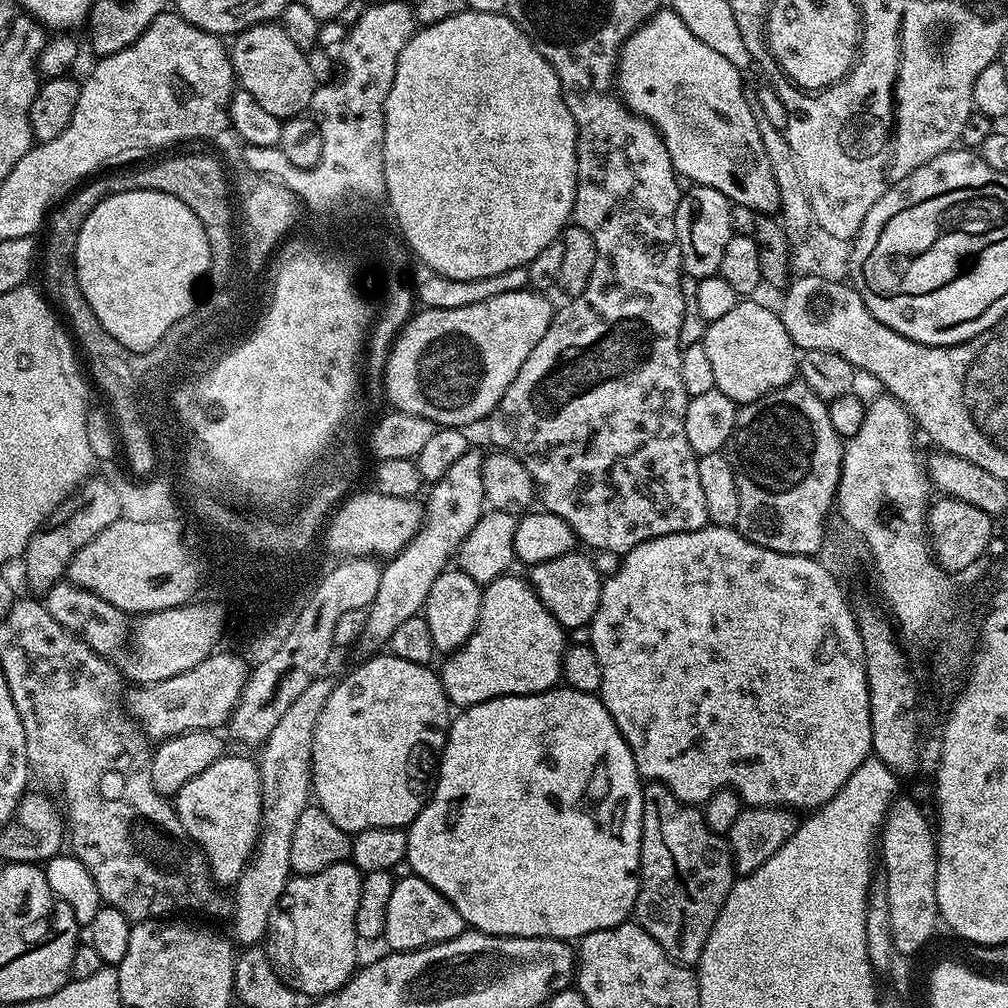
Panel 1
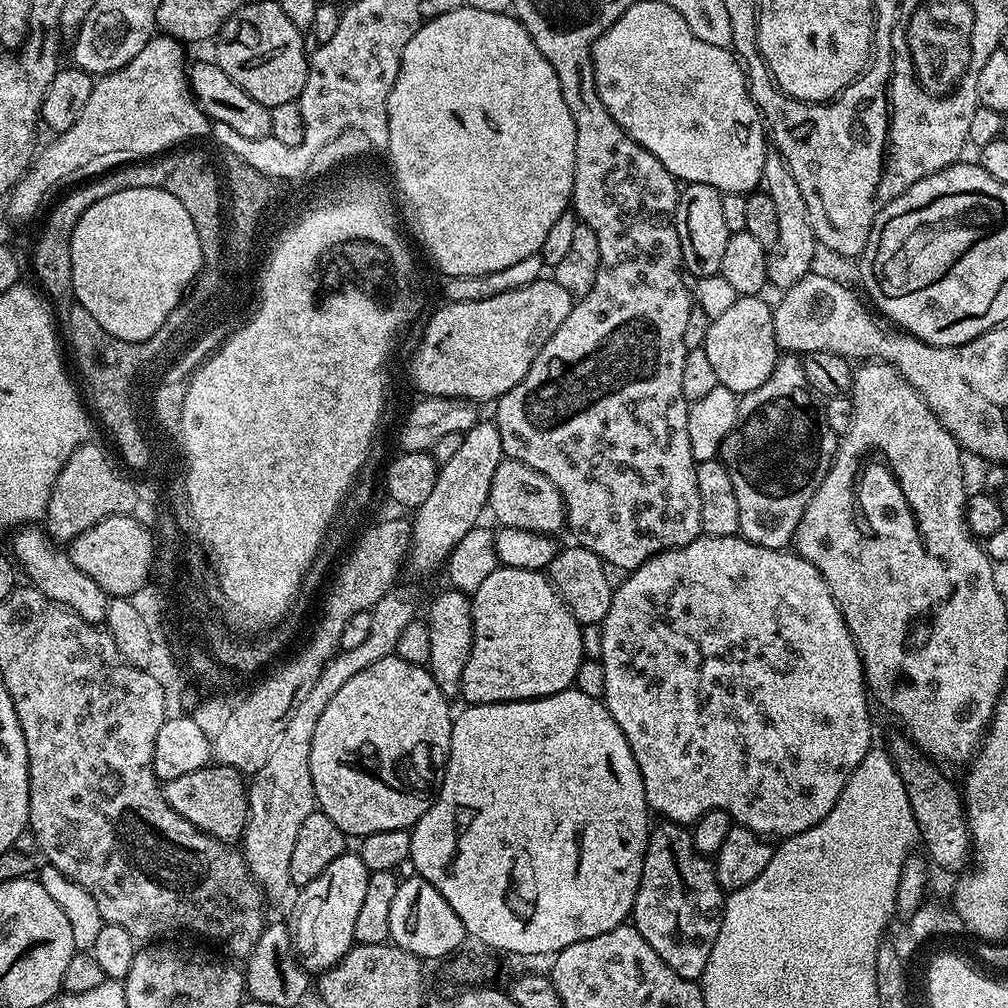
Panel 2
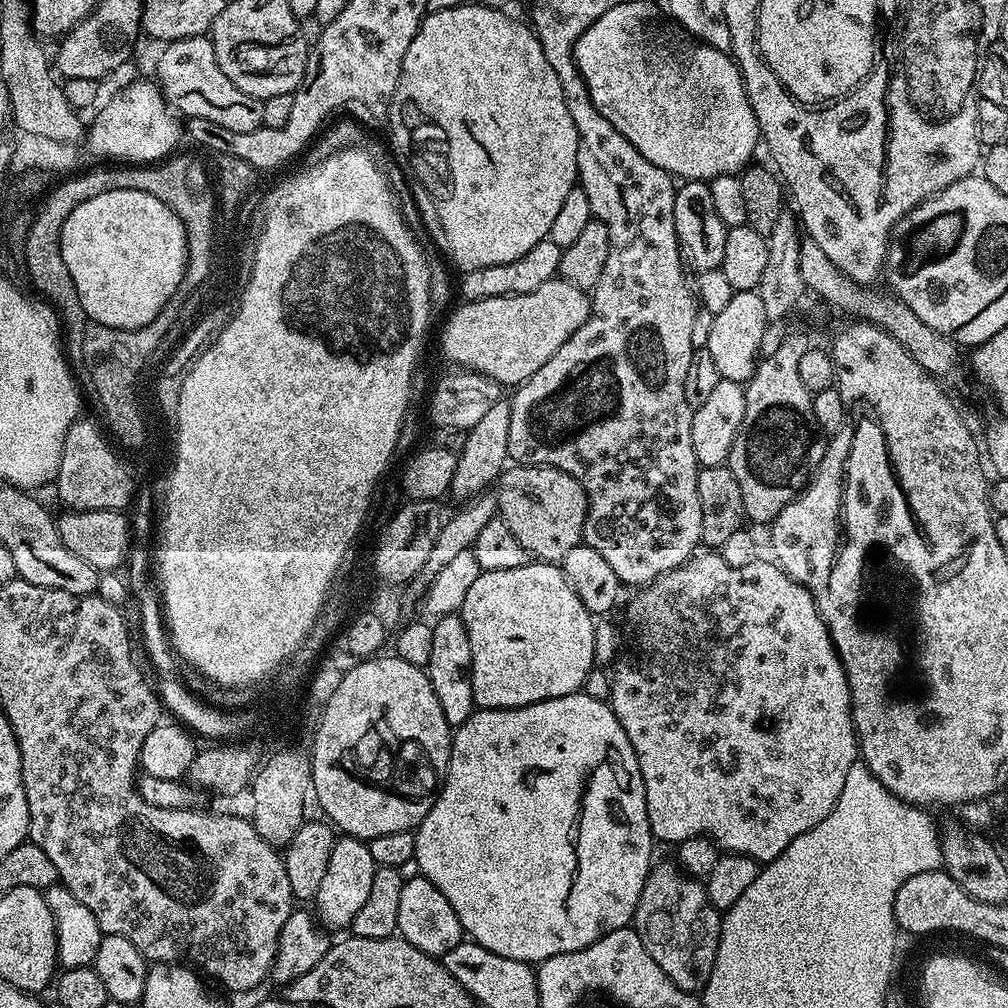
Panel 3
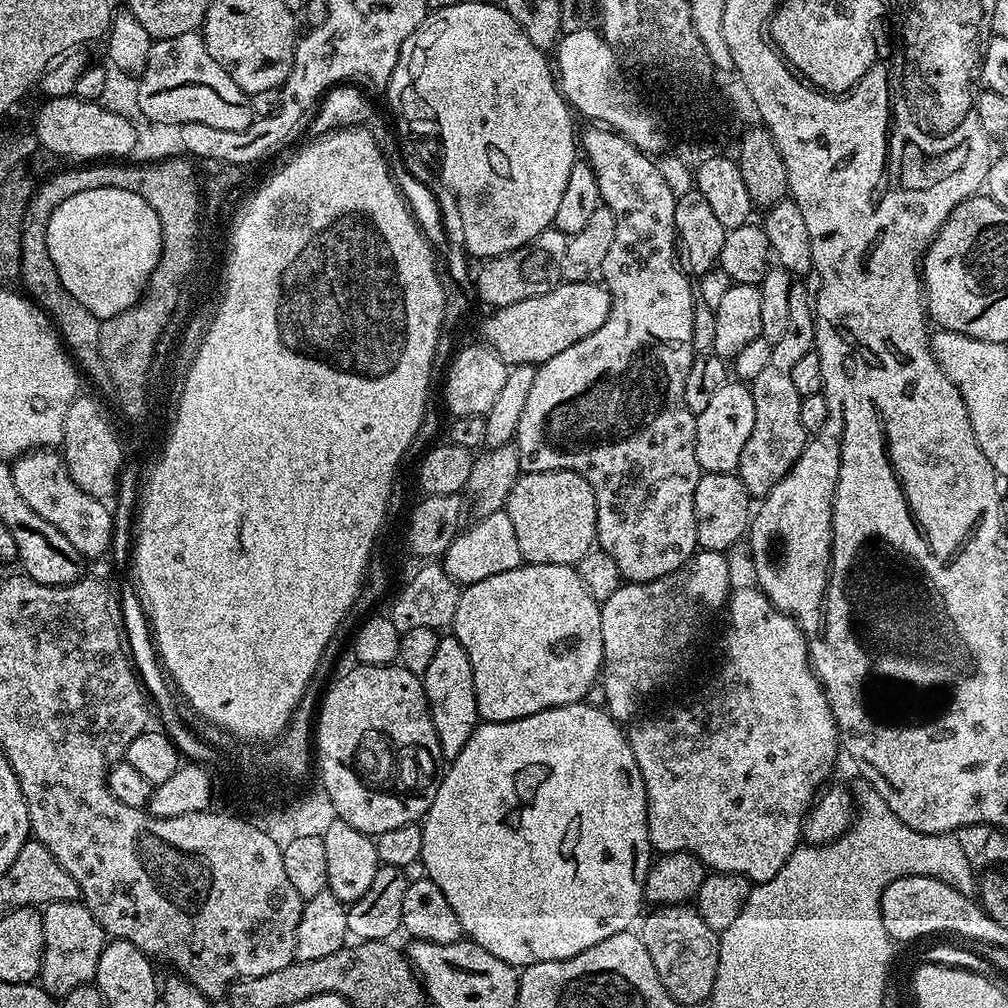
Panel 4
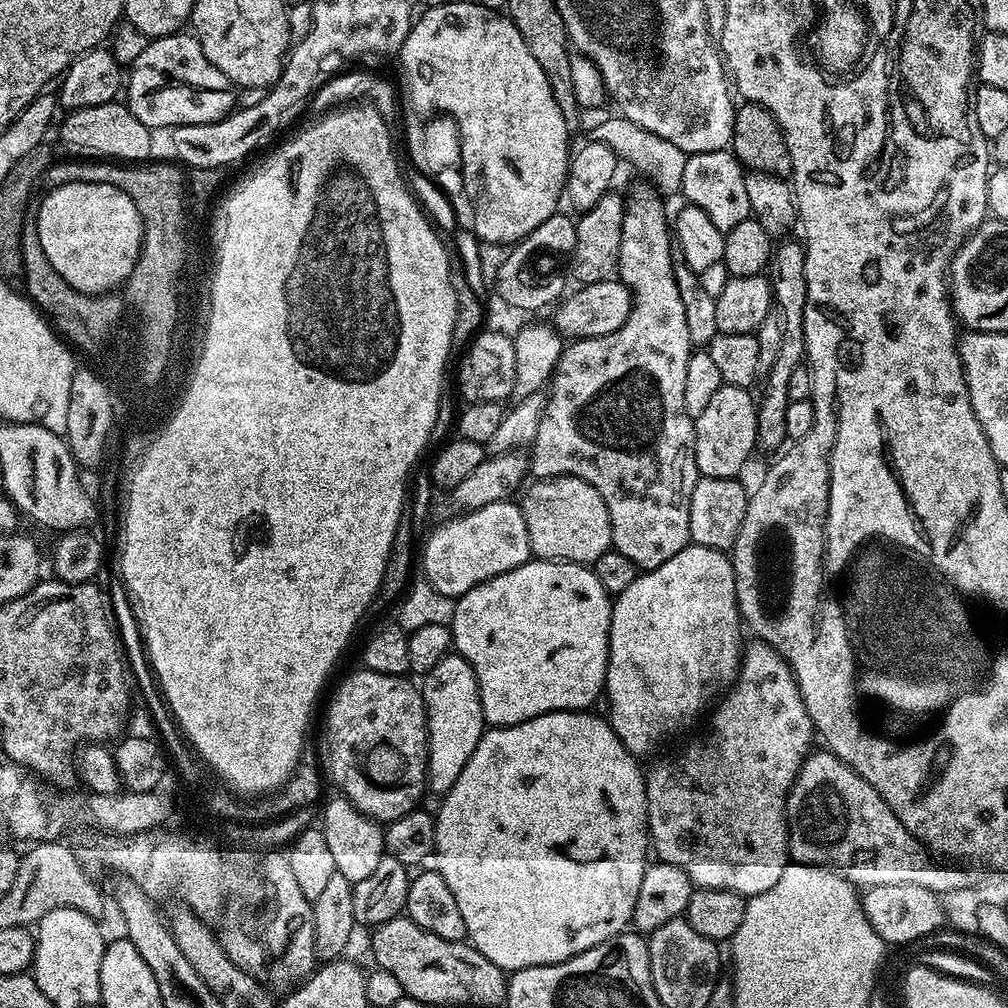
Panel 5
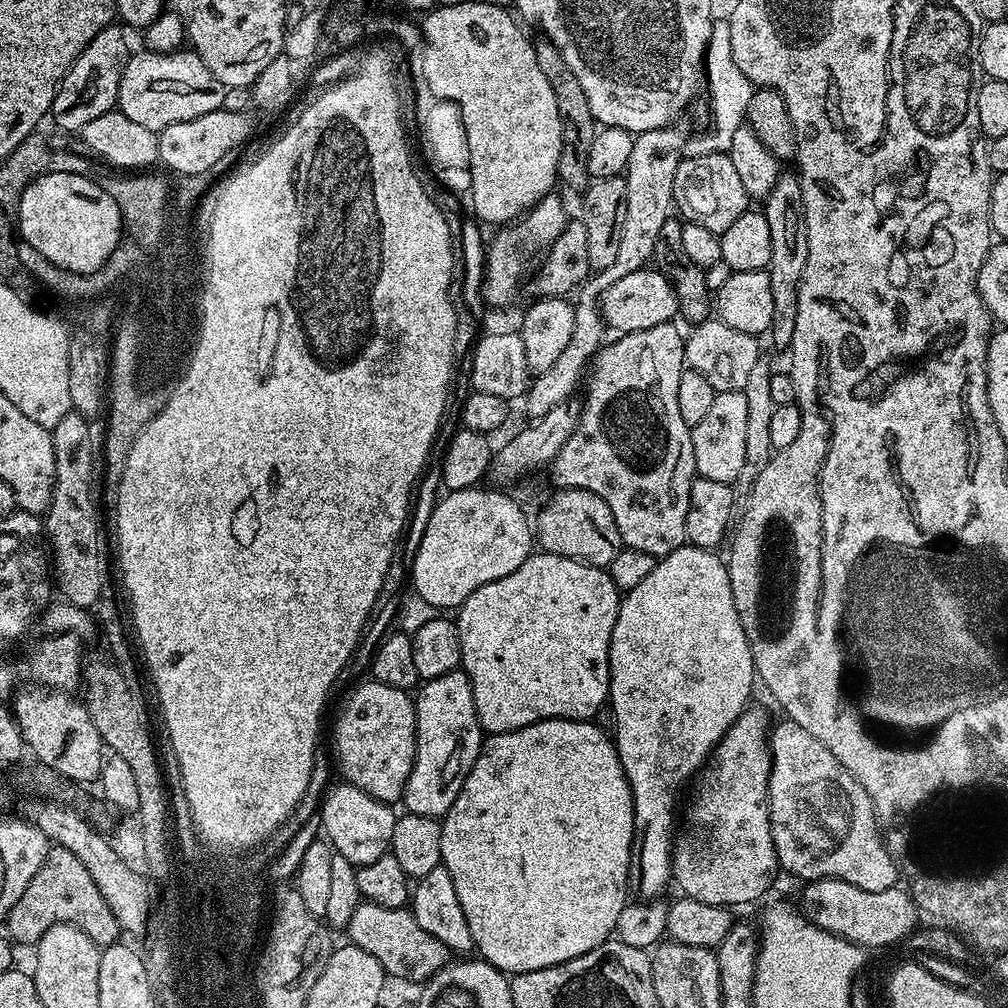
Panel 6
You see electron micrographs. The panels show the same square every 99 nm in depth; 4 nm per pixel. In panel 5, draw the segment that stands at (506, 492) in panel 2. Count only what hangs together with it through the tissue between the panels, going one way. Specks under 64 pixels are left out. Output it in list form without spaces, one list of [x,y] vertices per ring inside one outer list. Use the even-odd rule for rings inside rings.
[[[552,476],[532,483],[536,484],[527,485],[528,493],[526,488],[522,499],[532,556],[565,564],[595,565],[596,560],[612,548],[610,514],[606,502],[602,502],[602,494],[577,476]]]

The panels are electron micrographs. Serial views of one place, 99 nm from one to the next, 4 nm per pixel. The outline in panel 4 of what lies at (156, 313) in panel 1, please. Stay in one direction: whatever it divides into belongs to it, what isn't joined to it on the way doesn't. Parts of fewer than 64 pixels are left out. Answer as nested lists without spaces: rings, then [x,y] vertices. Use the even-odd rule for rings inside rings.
[[[122,189],[82,190],[82,194],[74,194],[50,214],[50,222],[46,226],[46,246],[50,258],[54,258],[54,266],[58,266],[58,278],[62,278],[62,286],[79,298],[82,306],[90,309],[90,314],[109,316],[129,311],[140,299],[136,288],[144,291],[148,280],[160,261],[162,250],[162,226],[158,222],[158,214],[154,214],[154,206],[146,202],[138,194]]]

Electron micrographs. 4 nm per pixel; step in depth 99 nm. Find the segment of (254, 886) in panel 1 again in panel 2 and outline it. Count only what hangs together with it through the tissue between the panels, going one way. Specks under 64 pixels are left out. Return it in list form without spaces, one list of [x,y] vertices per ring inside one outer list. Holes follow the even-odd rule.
[[[393,590],[378,598],[378,602],[370,609],[370,634],[362,646],[354,650],[341,650],[328,661],[322,674],[318,674],[318,682],[310,686],[310,694],[298,702],[286,726],[282,726],[282,734],[274,738],[262,770],[251,777],[247,785],[248,820],[244,823],[242,855],[250,874],[269,901],[282,899],[288,888],[293,887],[290,858],[298,838],[298,829],[318,808],[314,782],[310,778],[310,746],[314,742],[314,730],[318,727],[318,718],[322,718],[322,710],[326,710],[330,698],[334,698],[334,694],[338,694],[338,690],[342,690],[344,683],[350,682],[354,674],[393,655],[402,630],[406,630],[406,626],[410,626],[417,616],[416,600],[408,592]]]

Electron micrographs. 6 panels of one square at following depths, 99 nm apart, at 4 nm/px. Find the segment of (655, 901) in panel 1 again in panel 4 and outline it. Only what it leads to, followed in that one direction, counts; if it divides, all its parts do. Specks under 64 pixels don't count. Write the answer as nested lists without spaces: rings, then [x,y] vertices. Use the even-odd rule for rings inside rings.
[[[665,904],[651,909],[652,913],[643,917],[638,928],[640,941],[650,950],[650,962],[654,962],[654,970],[658,970],[658,978],[662,986],[678,1001],[681,1006],[700,1004],[709,999],[714,990],[714,978],[718,974],[718,950],[720,949],[720,933],[710,930],[706,922],[702,922],[700,913],[688,904]]]

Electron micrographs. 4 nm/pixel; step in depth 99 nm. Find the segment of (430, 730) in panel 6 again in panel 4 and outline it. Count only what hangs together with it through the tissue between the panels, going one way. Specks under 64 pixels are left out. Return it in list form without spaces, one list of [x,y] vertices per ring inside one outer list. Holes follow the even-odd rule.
[[[451,634],[440,636],[438,648],[434,650],[434,658],[430,661],[430,666],[426,666],[422,679],[434,730],[438,734],[441,757],[457,756],[478,723],[478,706],[474,694],[474,674],[470,670],[470,658],[455,636]]]

